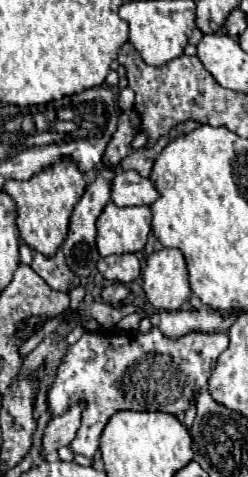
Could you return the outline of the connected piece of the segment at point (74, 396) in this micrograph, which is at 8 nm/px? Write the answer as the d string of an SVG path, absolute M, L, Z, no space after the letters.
M153 327L147 335L145 333L135 333L133 337L127 333L85 333L75 345L67 347L67 353L63 357L61 367L57 369L57 377L47 393L47 403L49 411L53 415L65 413L75 401L85 401L83 409L83 419L81 427L77 431L77 437L71 441L71 451L81 453L85 457L93 457L95 451L99 449L99 439L109 423L111 415L121 411L121 409L133 409L133 411L165 411L171 415L177 415L189 407L191 397L207 385L207 379L211 375L211 369L217 361L217 357L227 349L229 345L229 335L227 333L217 333L217 335L205 335L205 333L189 333L177 341L169 341L167 337L161 335L157 327Z

